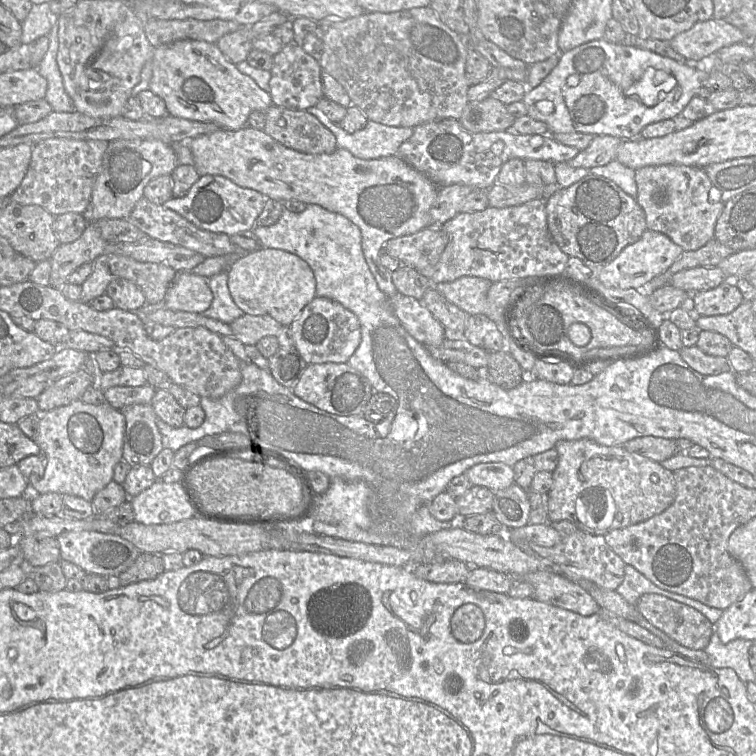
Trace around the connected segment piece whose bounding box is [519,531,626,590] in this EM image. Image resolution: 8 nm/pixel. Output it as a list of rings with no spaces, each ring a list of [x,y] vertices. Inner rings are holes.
[[[577,531],[565,536],[563,540],[553,547],[542,547],[525,542],[519,547],[527,554],[548,559],[560,567],[561,575],[572,582],[588,580],[606,590],[616,590],[625,575],[626,563],[606,543],[603,535],[593,535],[585,531]]]

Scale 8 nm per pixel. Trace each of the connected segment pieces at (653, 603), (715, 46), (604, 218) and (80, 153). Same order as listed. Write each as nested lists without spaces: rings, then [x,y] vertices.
[[[651,593],[642,595],[636,607],[654,627],[686,648],[705,650],[710,642],[713,624],[690,606]]]
[[[712,18],[678,34],[670,44],[686,59],[706,63],[721,48],[746,40],[746,35],[737,27]]]
[[[588,174],[566,188],[558,188],[545,200],[548,230],[559,248],[569,257],[577,257],[592,271],[598,272],[612,262],[628,245],[636,242],[647,230],[645,213],[636,199],[625,193],[613,181]]]
[[[49,138],[33,146],[28,170],[18,188],[8,197],[8,201],[21,205],[38,205],[54,216],[75,212],[83,214],[92,197],[95,181],[100,173],[103,156],[108,147],[106,140],[76,140],[69,138]]]

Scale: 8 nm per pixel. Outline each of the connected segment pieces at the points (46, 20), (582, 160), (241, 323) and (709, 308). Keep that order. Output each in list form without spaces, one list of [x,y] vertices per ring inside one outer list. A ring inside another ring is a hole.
[[[49,3],[33,4],[28,16],[22,22],[22,44],[31,44],[42,36],[49,35],[52,27],[57,24]]]
[[[610,135],[594,136],[590,145],[568,163],[576,168],[587,169],[606,165],[615,159],[622,141],[624,140]]]
[[[246,313],[229,325],[233,336],[245,345],[255,345],[265,336],[277,336],[283,328],[282,324],[269,315],[254,316]]]
[[[728,278],[714,288],[693,292],[692,298],[695,316],[727,314],[744,301],[734,279]]]

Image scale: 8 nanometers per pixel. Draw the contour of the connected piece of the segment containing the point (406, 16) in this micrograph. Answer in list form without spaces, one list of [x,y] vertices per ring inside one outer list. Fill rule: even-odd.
[[[430,7],[411,8],[391,13],[372,12],[364,13],[358,17],[349,19],[324,18],[313,20],[306,17],[290,18],[290,25],[294,33],[294,43],[312,56],[320,65],[321,69],[332,76],[345,90],[351,100],[363,115],[370,121],[393,127],[416,127],[420,124],[435,119],[458,120],[468,102],[467,91],[470,84],[465,76],[465,64],[469,51],[466,39],[445,25]]]

